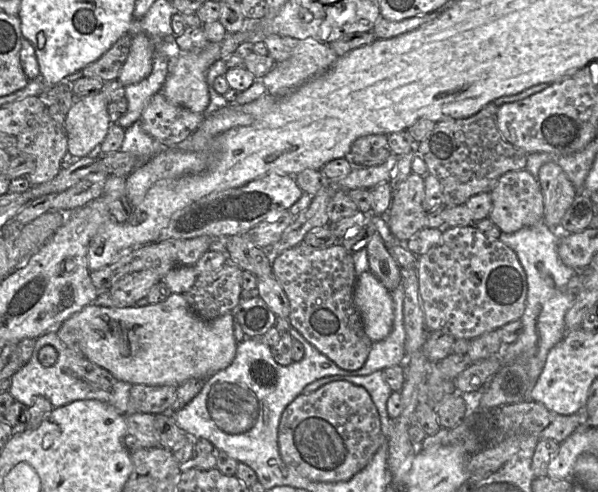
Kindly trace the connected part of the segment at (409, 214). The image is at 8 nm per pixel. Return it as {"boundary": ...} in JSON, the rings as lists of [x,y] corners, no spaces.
{"boundary":[[[412,172],[392,196],[386,220],[391,233],[401,243],[426,227],[428,212],[423,207],[424,189],[424,177]]]}

